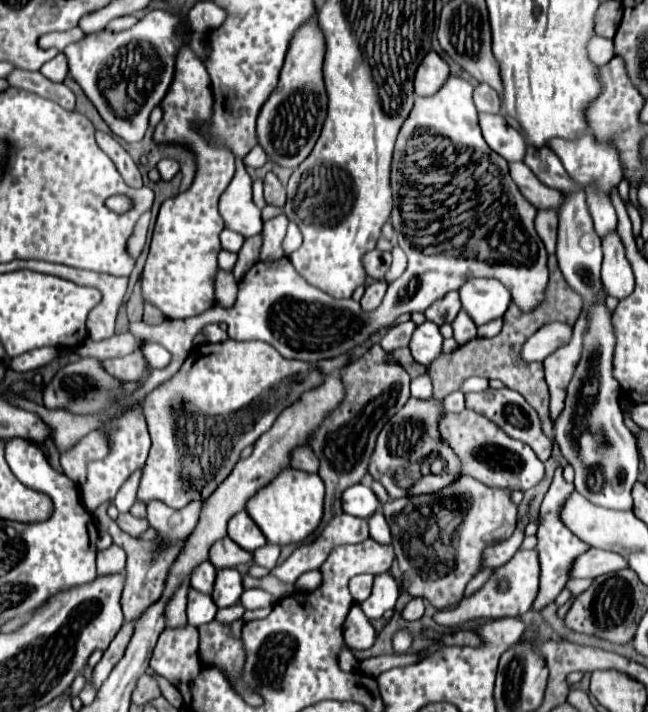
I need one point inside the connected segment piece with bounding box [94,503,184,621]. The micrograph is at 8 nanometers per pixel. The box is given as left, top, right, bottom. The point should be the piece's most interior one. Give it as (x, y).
(146, 568)

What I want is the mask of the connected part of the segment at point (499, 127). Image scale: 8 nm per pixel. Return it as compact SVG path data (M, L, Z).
M478 113L482 135L492 151L502 155L506 161L522 161L526 153L524 137L508 125L506 117L502 113Z

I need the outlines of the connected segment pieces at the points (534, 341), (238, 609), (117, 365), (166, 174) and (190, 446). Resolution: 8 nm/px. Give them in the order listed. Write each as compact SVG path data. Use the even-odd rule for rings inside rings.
M546 323L534 333L522 347L522 359L526 361L544 361L556 349L566 345L572 339L572 325L568 323Z
M236 603L234 607L226 607L226 609L218 609L218 613L216 613L216 619L218 621L222 621L222 623L232 623L232 621L236 621L236 619L240 619L242 615L244 615L244 607L242 607L242 603Z
M136 349L134 353L126 355L126 357L118 357L118 359L112 359L114 365L108 365L106 371L108 373L116 373L114 377L116 379L122 379L122 383L128 383L128 381L134 381L134 383L140 383L140 379L144 381L146 379L146 371L148 371L148 363L146 363L146 357L142 355L140 349Z
M162 159L156 168L162 177L162 181L170 181L178 173L178 163L174 159Z
M226 341L226 343L218 343L218 345L210 345L210 343L206 343L206 347L194 347L192 351L190 351L190 355L186 357L186 361L184 361L184 365L180 367L180 371L172 377L172 379L168 379L166 383L162 383L160 387L156 387L146 399L144 399L144 403L142 403L142 409L144 409L144 415L146 415L146 425L148 425L148 433L150 433L150 437L152 437L152 447L150 447L150 455L148 455L148 461L146 461L146 465L144 465L144 473L142 473L142 481L140 481L140 487L138 487L138 501L142 501L142 503L148 503L148 501L162 501L162 503L166 503L168 507L172 507L172 509L182 509L182 507L186 507L190 501L198 501L198 499L208 499L214 491L216 491L216 487L218 487L218 483L222 483L222 479L226 479L226 475L230 475L230 471L234 469L234 465L238 463L238 459L240 459L240 453L248 447L248 445L254 445L256 443L256 439L262 435L262 433L266 433L272 425L274 425L274 421L276 421L276 417L286 409L286 407L290 407L290 403L296 403L306 391L310 391L310 389L314 389L316 385L320 385L320 381L324 379L326 375L314 365L314 363L306 363L306 361L296 361L296 359L286 359L286 357L282 357L278 351L274 351L274 347L270 347L268 343L262 343L262 341Z

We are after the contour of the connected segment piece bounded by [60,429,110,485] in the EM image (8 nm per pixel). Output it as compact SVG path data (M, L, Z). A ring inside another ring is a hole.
M96 429L84 435L74 447L64 451L60 457L60 465L74 483L84 485L86 463L94 459L104 459L108 453L110 453L110 443L106 443L106 435L102 435L102 429Z

